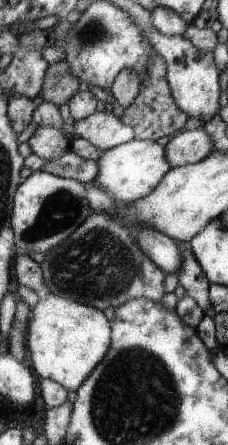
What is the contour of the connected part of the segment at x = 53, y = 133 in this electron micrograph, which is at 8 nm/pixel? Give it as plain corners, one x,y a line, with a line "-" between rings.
38,127
30,137
29,144
34,154
46,161
51,161
68,151
71,141
67,139
63,129

